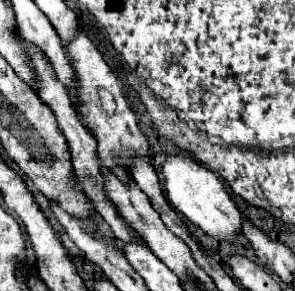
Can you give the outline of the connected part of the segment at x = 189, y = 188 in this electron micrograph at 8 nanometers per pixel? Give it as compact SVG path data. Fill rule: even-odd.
M169 156L161 162L161 176L169 202L183 216L187 216L209 236L215 236L223 242L235 242L235 234L241 232L241 214L217 174L189 156Z

